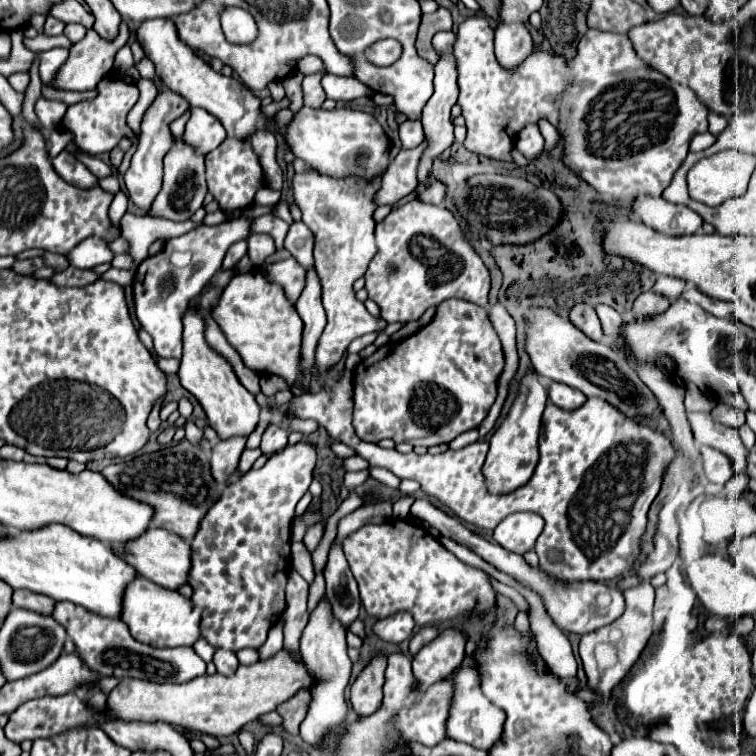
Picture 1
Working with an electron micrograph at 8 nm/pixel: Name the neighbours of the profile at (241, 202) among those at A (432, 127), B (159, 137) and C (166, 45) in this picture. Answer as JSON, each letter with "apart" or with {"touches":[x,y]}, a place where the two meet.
{"A":"apart","B":"apart","C":{"touches":[238,137]}}

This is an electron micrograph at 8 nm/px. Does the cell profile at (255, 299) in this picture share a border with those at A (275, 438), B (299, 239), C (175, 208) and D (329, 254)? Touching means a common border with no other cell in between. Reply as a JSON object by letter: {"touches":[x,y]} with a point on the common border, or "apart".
{"A":"apart","B":"apart","C":"apart","D":"apart"}

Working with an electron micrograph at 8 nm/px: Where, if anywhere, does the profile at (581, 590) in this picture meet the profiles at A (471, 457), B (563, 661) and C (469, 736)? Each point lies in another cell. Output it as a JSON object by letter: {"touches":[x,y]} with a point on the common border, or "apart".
{"A":{"touches":[563,582]},"B":{"touches":[546,609]},"C":"apart"}

